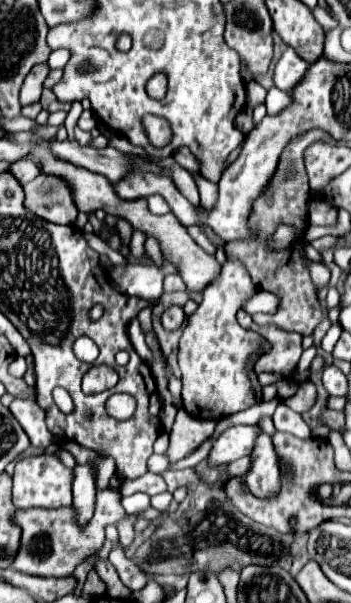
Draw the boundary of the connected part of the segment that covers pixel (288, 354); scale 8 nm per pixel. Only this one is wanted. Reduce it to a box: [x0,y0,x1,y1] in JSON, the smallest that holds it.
[238,309,302,381]

